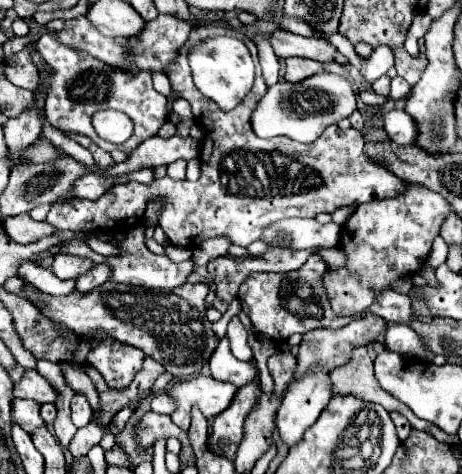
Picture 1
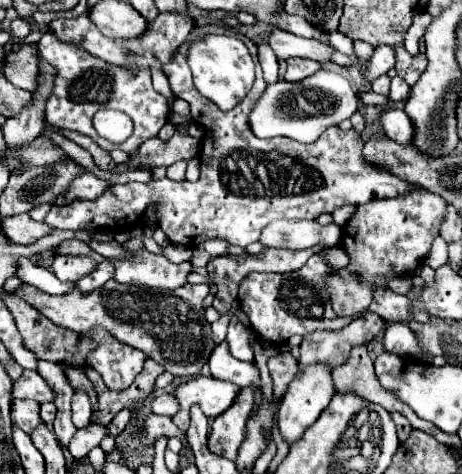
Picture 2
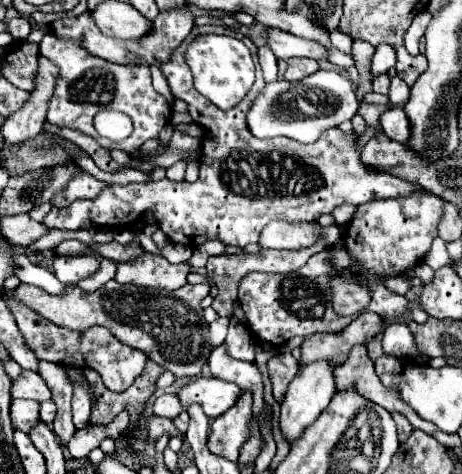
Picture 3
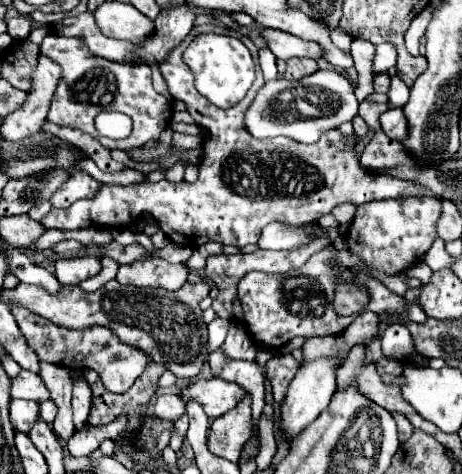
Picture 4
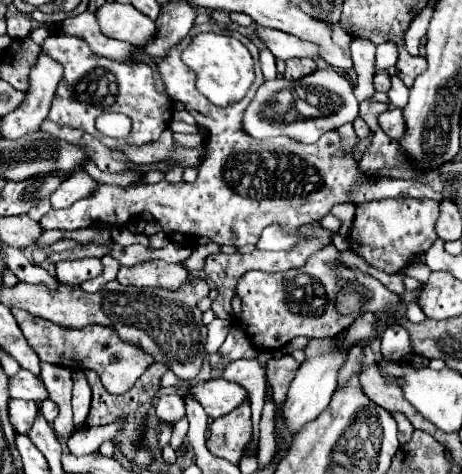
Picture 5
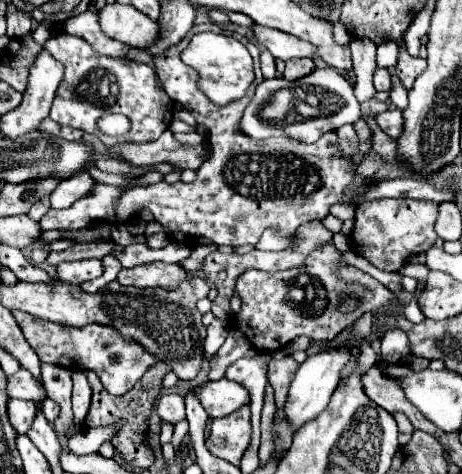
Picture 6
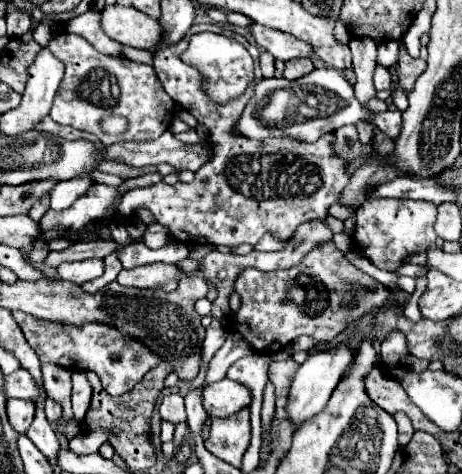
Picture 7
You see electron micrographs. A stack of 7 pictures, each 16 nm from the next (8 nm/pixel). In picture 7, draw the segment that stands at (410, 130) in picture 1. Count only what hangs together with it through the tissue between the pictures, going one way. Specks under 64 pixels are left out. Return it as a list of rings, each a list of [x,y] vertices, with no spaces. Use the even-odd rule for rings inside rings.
[[[386,110],[380,114],[374,114],[372,120],[376,122],[376,126],[390,138],[400,136],[400,128],[402,128],[402,112],[400,110]]]

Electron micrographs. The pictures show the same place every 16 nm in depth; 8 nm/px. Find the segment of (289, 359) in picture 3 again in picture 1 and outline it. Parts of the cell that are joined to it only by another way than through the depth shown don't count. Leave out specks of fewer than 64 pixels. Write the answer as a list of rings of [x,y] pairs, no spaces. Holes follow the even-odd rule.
[[[278,350],[274,356],[268,358],[268,370],[274,378],[274,392],[282,394],[286,384],[292,380],[296,370],[296,358],[288,350]]]

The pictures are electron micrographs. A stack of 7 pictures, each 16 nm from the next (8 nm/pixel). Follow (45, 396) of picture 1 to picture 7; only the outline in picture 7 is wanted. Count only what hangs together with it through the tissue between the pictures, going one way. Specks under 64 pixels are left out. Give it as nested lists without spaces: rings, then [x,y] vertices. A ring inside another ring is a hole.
[[[20,368],[20,372],[6,376],[6,396],[8,398],[24,398],[24,400],[36,402],[36,396],[40,396],[40,392],[42,388],[36,388],[32,374],[24,368]]]

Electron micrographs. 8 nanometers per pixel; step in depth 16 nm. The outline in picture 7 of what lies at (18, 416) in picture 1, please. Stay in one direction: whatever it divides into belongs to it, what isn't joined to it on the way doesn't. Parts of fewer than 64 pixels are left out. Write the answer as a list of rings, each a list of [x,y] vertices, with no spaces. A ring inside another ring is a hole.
[[[8,400],[6,402],[8,420],[18,434],[26,434],[32,424],[32,416],[36,414],[36,404],[32,400]]]

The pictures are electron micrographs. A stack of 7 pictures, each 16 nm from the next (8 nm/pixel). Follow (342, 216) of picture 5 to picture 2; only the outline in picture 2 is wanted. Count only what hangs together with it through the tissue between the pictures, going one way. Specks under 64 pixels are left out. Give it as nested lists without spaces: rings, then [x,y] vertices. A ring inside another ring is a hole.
[[[344,205],[344,206],[338,207],[332,213],[333,221],[342,227],[351,218],[355,210],[356,210],[356,207],[354,205]]]

